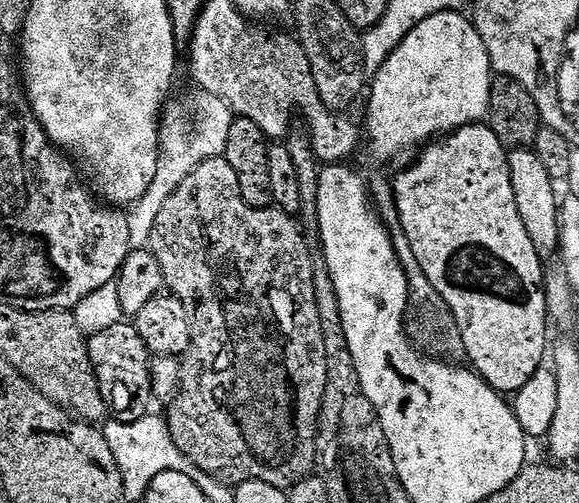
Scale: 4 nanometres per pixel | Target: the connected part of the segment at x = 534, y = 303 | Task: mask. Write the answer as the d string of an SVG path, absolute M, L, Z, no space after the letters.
M473 124L461 126L460 129L451 131L447 136L425 145L420 152L420 159L413 166L406 167L397 178L396 176L394 178L398 216L401 217L406 240L410 240L410 248L414 248L414 256L418 256L418 264L422 264L422 272L426 276L426 280L430 280L430 284L434 284L434 288L438 288L438 292L444 297L446 304L450 304L450 312L454 312L454 316L458 320L458 328L462 332L467 361L472 361L470 363L471 369L501 395L515 395L545 365L544 353L547 355L550 350L550 343L548 344L550 319L547 310L547 297L544 295L546 266L530 240L530 232L526 232L526 224L522 224L522 216L518 216L514 184L510 178L509 151L488 124Z

